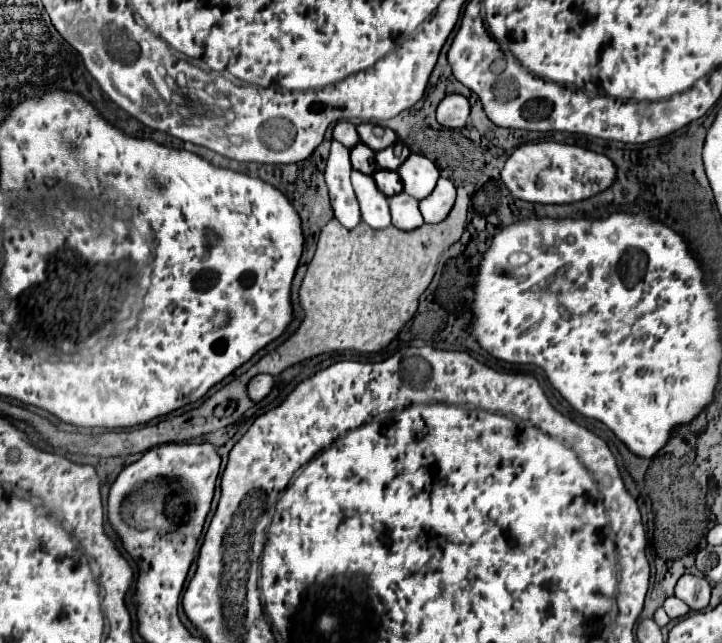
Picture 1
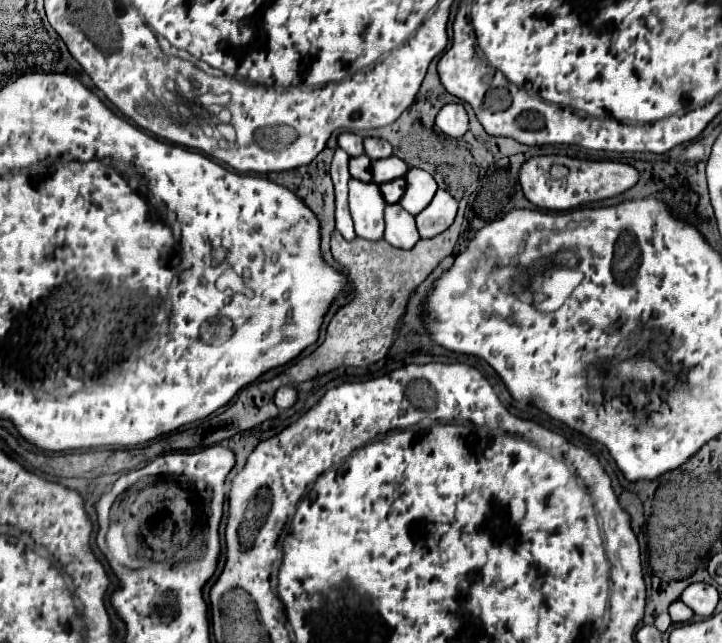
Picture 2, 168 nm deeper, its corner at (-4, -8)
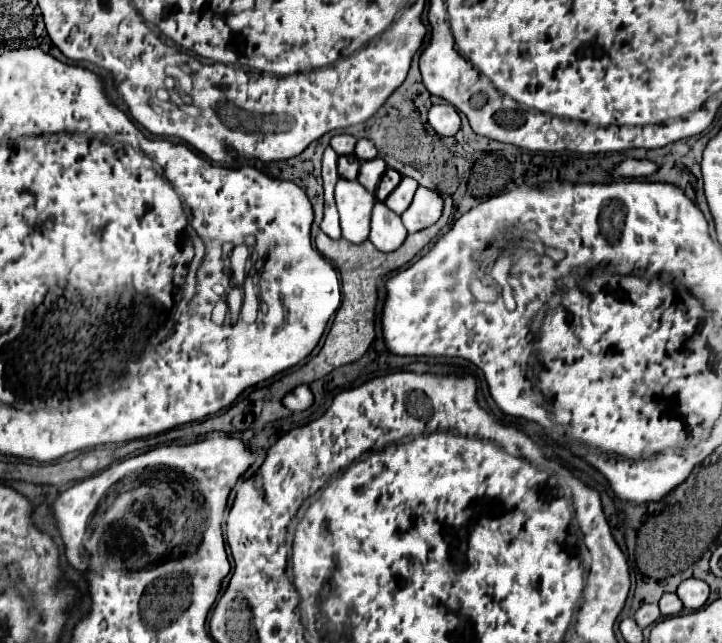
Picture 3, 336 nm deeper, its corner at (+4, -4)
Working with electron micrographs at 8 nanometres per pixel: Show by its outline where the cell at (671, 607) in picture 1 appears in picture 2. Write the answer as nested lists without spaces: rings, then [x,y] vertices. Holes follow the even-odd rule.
[[[675,601],[669,607],[669,615],[671,615],[671,621],[673,623],[687,623],[693,617],[693,611],[683,601]]]

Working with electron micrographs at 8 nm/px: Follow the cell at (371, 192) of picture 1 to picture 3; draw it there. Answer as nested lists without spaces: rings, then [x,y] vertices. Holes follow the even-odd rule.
[[[339,179],[335,187],[335,201],[341,217],[343,237],[351,243],[363,243],[369,237],[375,195],[363,189],[359,181]]]

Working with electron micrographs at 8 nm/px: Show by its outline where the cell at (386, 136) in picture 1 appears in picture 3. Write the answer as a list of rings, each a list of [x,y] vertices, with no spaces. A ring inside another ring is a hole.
[[[359,139],[355,145],[355,155],[359,159],[375,159],[377,157],[377,147],[373,145],[371,139]]]

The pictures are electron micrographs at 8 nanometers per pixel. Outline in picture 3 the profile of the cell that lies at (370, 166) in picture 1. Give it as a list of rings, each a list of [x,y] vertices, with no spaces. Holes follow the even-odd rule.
[[[355,153],[351,155],[343,155],[339,157],[339,175],[343,179],[357,179],[357,173],[359,173],[359,157]]]

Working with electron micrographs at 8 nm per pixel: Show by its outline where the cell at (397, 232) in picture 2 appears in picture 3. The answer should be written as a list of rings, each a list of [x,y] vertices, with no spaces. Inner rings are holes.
[[[377,201],[373,207],[369,239],[381,251],[393,251],[393,249],[401,247],[403,241],[407,239],[407,229],[403,227],[401,217],[397,213],[393,213],[381,201]]]

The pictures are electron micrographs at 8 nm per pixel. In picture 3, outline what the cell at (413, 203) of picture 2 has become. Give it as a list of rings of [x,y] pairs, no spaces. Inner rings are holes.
[[[403,177],[401,183],[397,185],[397,189],[385,199],[385,205],[387,205],[391,211],[395,211],[397,215],[401,215],[401,213],[411,205],[417,187],[419,187],[419,183],[417,183],[413,177]]]

